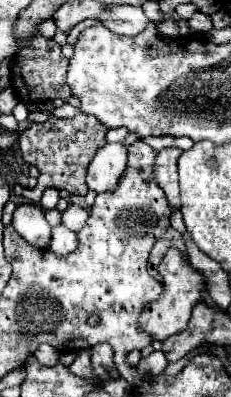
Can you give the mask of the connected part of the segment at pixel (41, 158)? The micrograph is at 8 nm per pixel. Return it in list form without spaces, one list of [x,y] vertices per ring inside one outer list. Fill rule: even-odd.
[[[79,114],[75,118],[49,118],[43,124],[31,122],[29,128],[19,134],[19,150],[23,160],[29,166],[35,166],[40,175],[37,178],[37,186],[33,189],[24,188],[22,197],[39,202],[45,188],[57,188],[67,190],[69,194],[85,196],[89,192],[85,184],[85,172],[93,154],[101,146],[105,146],[105,132],[105,124],[99,122],[95,116],[91,120],[91,114]],[[43,134],[49,136],[49,142],[43,142]]]

